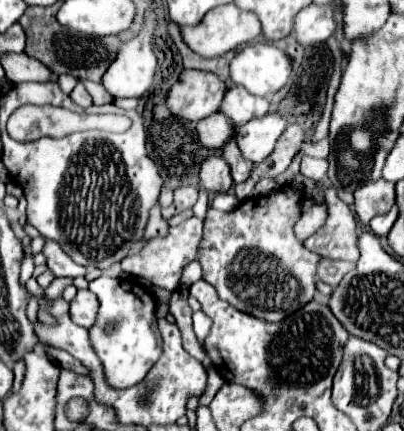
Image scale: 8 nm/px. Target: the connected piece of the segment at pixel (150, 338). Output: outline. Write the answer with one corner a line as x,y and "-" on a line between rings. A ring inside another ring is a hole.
101,275
99,279
91,281
89,291
93,291
101,303
95,327
89,329
89,337
103,365
105,381
113,389
129,389
137,385
141,379
145,379
149,367
153,367
155,359
161,355
161,337
155,319
155,299
151,291
143,285
109,275
-
109,319
119,323
113,329
113,333
105,333
103,329

